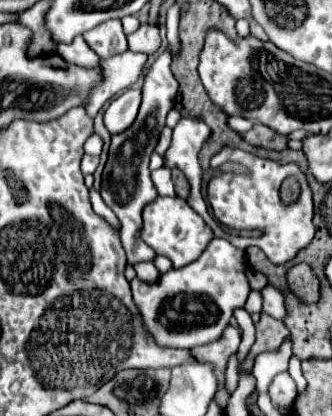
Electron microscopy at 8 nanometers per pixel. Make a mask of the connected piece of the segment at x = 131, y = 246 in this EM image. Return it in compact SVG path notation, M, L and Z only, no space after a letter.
M170 46L164 49L164 53L160 53L160 57L152 63L150 71L144 77L142 87L142 100L138 111L136 121L132 123L130 129L126 129L124 133L112 135L112 145L110 145L110 153L108 153L108 163L104 169L104 177L102 177L102 199L106 201L106 205L116 213L116 217L122 223L122 243L128 255L128 263L140 263L140 261L154 261L156 259L156 251L150 249L144 241L140 241L140 229L142 229L142 209L152 203L158 197L158 191L150 179L150 169L148 169L148 157L154 151L156 143L158 143L158 135L164 127L166 115L172 109L172 97L178 91L178 81L174 79L170 65L172 62Z

